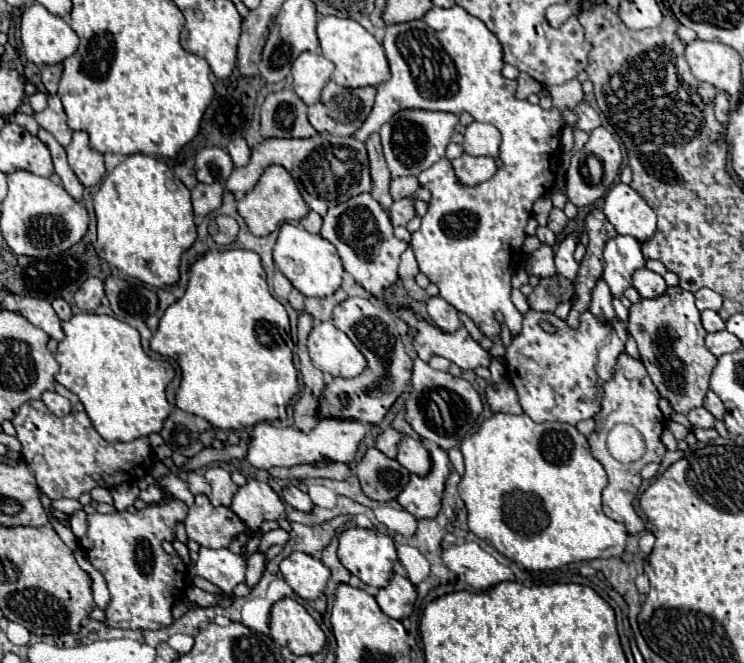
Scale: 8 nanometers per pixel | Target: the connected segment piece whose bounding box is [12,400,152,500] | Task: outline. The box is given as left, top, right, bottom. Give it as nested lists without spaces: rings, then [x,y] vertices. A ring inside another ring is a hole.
[[[32,400],[20,408],[20,412],[14,416],[12,424],[18,432],[18,440],[22,442],[24,462],[34,470],[40,490],[46,496],[50,496],[52,500],[56,500],[56,498],[80,498],[84,492],[90,492],[96,486],[114,488],[122,482],[138,482],[148,474],[148,470],[152,466],[152,448],[150,448],[148,438],[136,438],[132,442],[106,442],[94,430],[86,412],[78,412],[78,414],[72,412],[64,418],[58,418],[42,404],[42,400]]]

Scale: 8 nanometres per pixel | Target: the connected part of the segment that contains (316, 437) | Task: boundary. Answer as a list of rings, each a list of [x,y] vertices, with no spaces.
[[[322,418],[318,422],[316,428],[312,428],[310,432],[302,432],[298,428],[276,428],[272,424],[260,422],[252,428],[252,432],[248,434],[248,452],[244,456],[244,460],[254,466],[254,468],[262,468],[268,470],[272,466],[298,466],[298,464],[310,464],[322,458],[330,458],[336,462],[346,462],[350,464],[356,456],[356,450],[360,446],[360,442],[366,436],[366,426],[356,422],[356,420],[334,420],[334,418]]]

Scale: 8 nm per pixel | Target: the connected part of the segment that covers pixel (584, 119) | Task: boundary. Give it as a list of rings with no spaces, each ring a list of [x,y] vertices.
[[[580,102],[576,108],[572,108],[572,112],[580,112],[580,130],[582,132],[590,134],[594,128],[600,126],[600,116],[586,102]]]

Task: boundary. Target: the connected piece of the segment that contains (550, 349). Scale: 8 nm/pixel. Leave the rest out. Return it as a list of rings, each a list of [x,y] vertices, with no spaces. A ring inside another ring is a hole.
[[[530,310],[524,316],[522,334],[512,340],[504,356],[508,358],[508,380],[516,388],[524,412],[534,422],[576,424],[598,412],[602,384],[614,374],[614,364],[618,354],[624,352],[624,344],[626,324],[622,320],[598,322],[590,312],[584,312],[580,326],[572,330],[552,312]],[[542,320],[556,326],[556,332],[544,332],[538,326]]]

